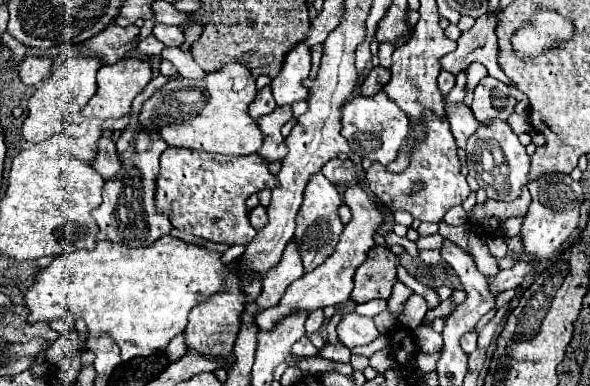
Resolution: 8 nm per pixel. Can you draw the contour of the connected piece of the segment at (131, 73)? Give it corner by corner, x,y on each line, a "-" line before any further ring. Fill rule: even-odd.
122,58
116,64
102,66
98,70
98,90
96,94
88,100
88,104
82,108
82,116
90,118
122,118
124,114
130,112
130,104
144,90
144,86
152,80
152,70
150,64
142,58

